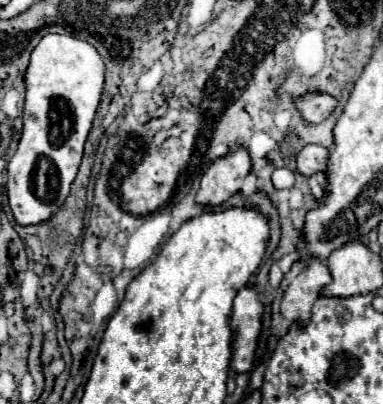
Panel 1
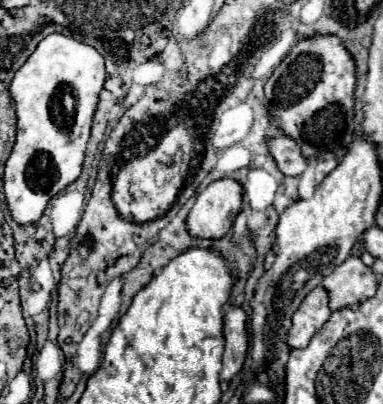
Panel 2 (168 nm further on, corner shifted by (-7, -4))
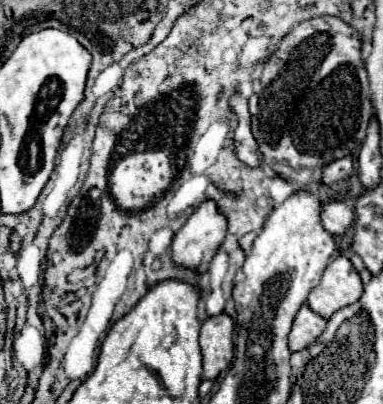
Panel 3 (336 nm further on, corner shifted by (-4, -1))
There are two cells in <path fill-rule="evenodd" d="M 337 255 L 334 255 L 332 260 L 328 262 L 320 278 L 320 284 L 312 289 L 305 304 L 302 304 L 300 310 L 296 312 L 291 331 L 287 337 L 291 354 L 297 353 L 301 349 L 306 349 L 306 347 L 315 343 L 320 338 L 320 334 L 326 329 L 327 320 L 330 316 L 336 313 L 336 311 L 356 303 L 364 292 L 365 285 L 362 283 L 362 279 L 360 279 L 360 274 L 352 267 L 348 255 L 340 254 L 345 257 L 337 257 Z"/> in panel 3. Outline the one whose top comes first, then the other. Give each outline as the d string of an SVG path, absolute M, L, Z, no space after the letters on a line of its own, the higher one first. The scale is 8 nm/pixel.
M337 255L328 262L320 278L320 284L312 289L305 301L308 309L327 320L336 311L356 303L365 286L360 274L352 267L348 255Z
M302 304L300 310L296 312L291 331L287 337L291 354L315 343L326 327L327 319L308 309L306 304Z

